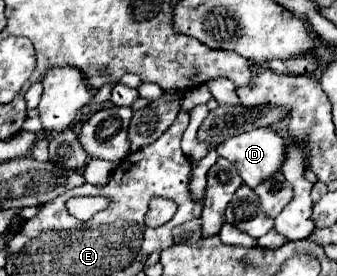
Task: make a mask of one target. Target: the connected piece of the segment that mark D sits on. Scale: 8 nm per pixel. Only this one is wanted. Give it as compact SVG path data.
M256 128L256 130L250 130L250 132L246 132L246 134L240 134L240 136L236 136L236 138L230 138L228 142L216 146L216 150L218 150L218 154L220 154L222 158L230 160L230 162L236 166L240 178L242 178L244 184L250 186L250 188L256 188L256 186L260 186L262 182L266 182L268 178L272 178L272 176L282 168L282 164L284 164L284 160L286 160L284 140L282 140L282 136L280 136L278 132L274 132L272 128Z

